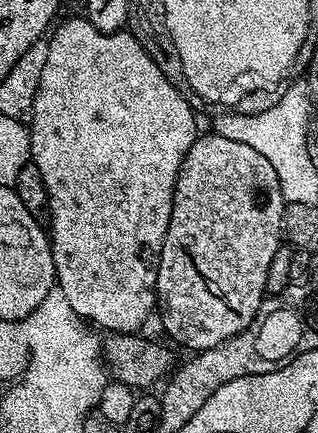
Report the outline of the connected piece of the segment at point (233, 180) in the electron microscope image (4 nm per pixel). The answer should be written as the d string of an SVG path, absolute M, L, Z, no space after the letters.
M201 134L192 142L180 166L170 225L156 270L156 307L164 322L164 331L173 339L173 344L181 343L192 353L210 349L252 323L266 298L266 273L270 270L270 261L274 261L274 253L278 253L282 245L286 206L278 185L278 173L274 173L274 165L270 165L262 153L250 149L250 145L242 145L242 141L207 134Z

